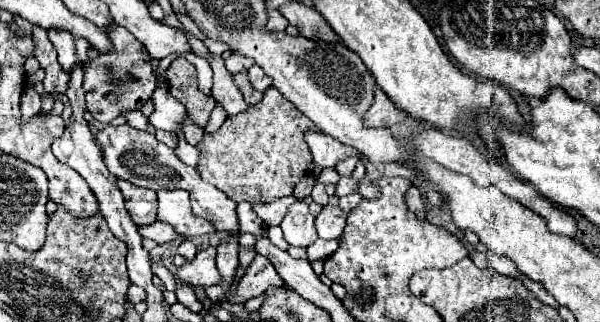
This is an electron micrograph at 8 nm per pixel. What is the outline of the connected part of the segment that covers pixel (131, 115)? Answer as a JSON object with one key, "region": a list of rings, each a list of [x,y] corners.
{"region":[[[131,110],[131,112],[123,112],[123,116],[125,116],[125,120],[127,120],[127,124],[129,126],[133,126],[133,128],[137,128],[137,130],[153,130],[151,126],[149,126],[149,120],[139,112],[139,110]]]}

